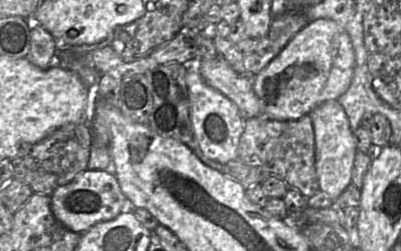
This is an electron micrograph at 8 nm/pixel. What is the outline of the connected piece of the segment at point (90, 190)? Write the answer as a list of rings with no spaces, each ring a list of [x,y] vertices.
[[[86,169],[69,183],[56,188],[50,195],[56,219],[69,230],[82,234],[98,222],[112,220],[122,213],[127,199],[115,174],[107,170]]]

